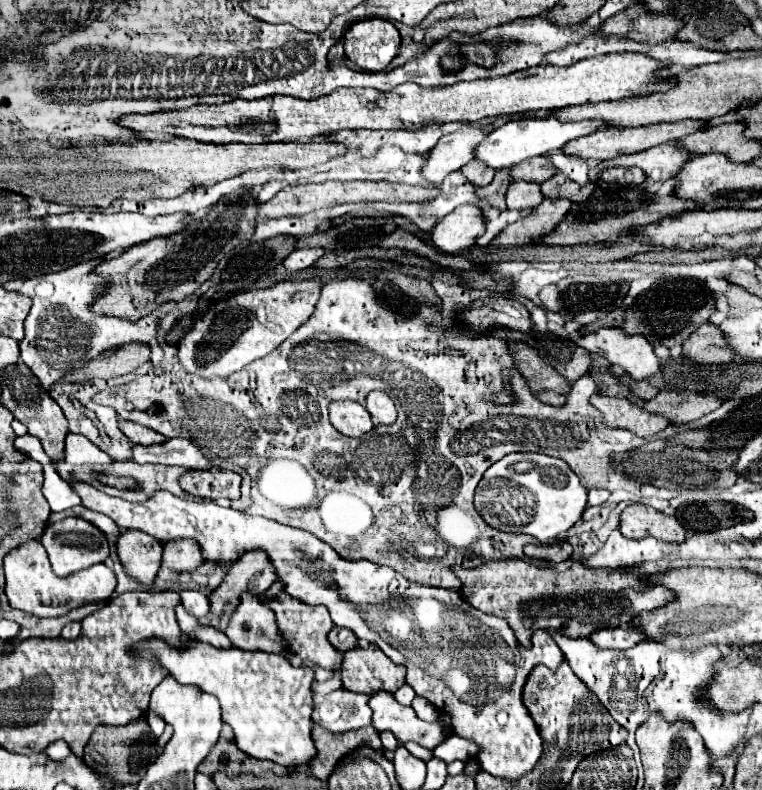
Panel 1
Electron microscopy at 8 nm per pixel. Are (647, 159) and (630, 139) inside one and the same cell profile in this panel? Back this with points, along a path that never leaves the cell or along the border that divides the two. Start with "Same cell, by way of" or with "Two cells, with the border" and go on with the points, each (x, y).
Two cells, with the border (591, 165), (622, 154), (630, 155), (662, 144), (671, 143)

